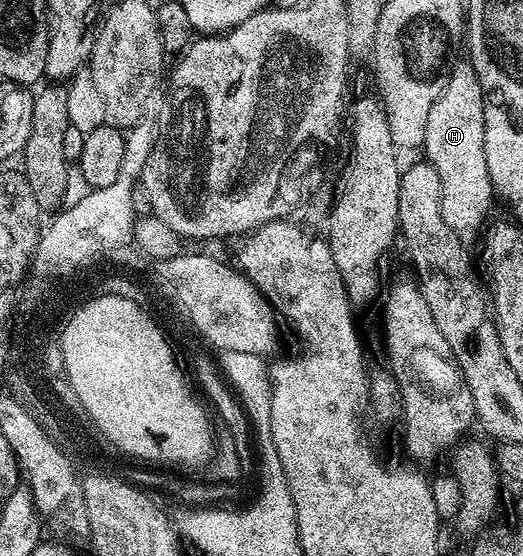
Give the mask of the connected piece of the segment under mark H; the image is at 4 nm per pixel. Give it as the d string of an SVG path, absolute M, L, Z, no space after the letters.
M469 59L455 60L450 78L440 91L440 99L428 111L428 127L424 127L425 160L436 167L442 188L442 214L444 221L455 233L467 235L483 226L490 200L496 187L488 175L488 159L484 155L484 90L476 75L476 67Z

